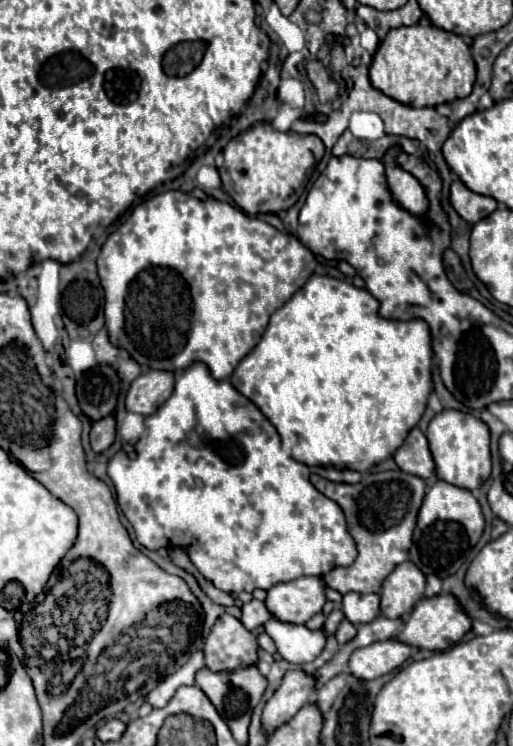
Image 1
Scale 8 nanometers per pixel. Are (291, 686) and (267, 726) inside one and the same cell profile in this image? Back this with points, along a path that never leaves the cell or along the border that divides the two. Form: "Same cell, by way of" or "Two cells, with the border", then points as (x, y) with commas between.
Same cell, by way of (282, 696)

